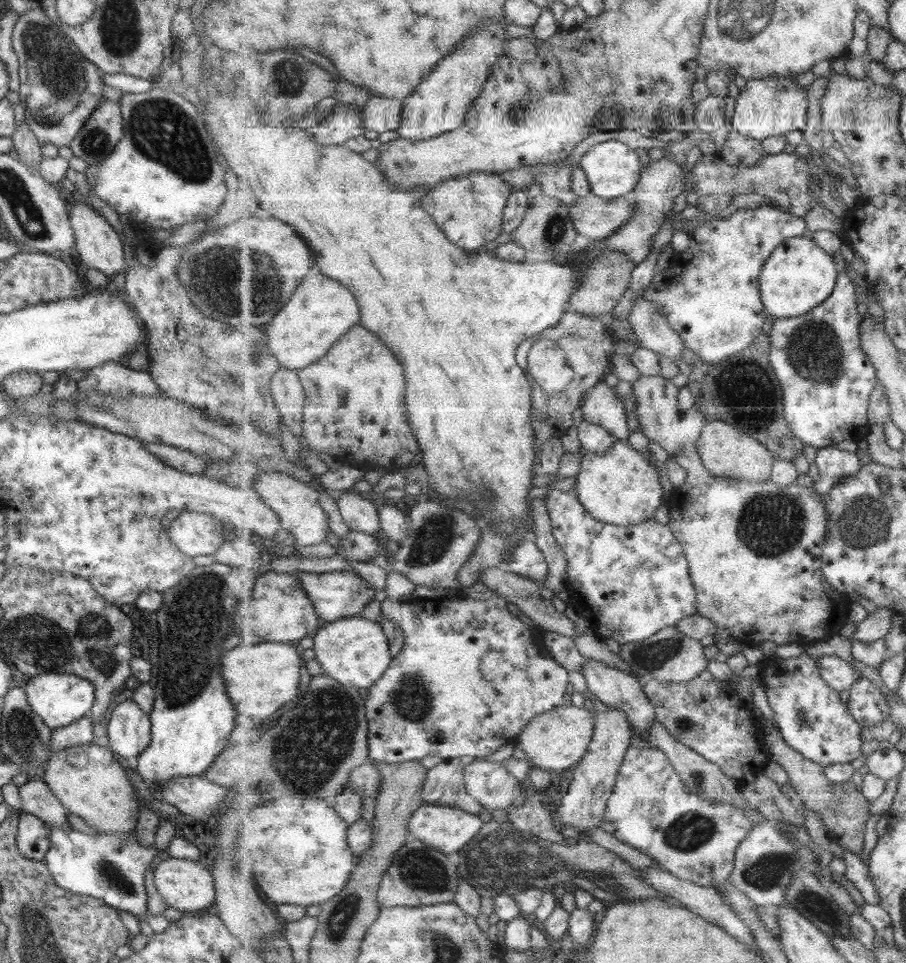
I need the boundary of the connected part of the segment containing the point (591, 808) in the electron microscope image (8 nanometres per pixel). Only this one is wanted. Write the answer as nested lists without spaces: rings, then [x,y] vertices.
[[[607,708],[606,712],[596,714],[595,734],[590,751],[575,765],[571,771],[571,782],[567,792],[558,797],[558,806],[554,808],[554,822],[559,826],[572,827],[584,835],[588,828],[601,827],[603,818],[607,813],[608,800],[614,791],[616,780],[618,779],[620,766],[626,759],[627,752],[631,748],[631,722],[629,715],[623,709]]]

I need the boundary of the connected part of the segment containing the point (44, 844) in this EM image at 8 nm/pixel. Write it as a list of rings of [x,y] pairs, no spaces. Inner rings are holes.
[[[20,813],[16,834],[16,849],[27,860],[41,861],[49,848],[48,834],[45,824],[35,816]]]

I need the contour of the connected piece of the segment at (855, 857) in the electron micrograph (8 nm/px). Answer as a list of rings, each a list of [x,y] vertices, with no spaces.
[[[843,846],[840,848],[840,855],[846,860],[848,866],[846,878],[861,892],[866,902],[879,905],[881,902],[879,891],[870,875],[870,869],[859,853]]]

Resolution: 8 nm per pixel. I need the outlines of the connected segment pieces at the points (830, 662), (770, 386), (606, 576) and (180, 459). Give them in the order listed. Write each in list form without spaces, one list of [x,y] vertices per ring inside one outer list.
[[[820,656],[817,659],[821,677],[827,681],[827,685],[837,691],[850,691],[863,678],[853,664],[838,656]]]
[[[688,347],[682,352],[684,362],[690,366],[688,388],[693,396],[693,406],[707,416],[707,422],[727,420],[733,388],[733,424],[743,428],[747,436],[755,436],[774,452],[774,458],[794,462],[803,454],[805,443],[791,430],[784,415],[782,386],[777,373],[773,370],[747,370],[747,352],[730,356],[721,364],[705,362],[693,349]]]
[[[576,486],[565,492],[556,489],[548,489],[546,492],[546,505],[551,517],[552,527],[554,528],[553,534],[555,535],[557,542],[562,545],[562,549],[565,551],[568,558],[567,592],[569,593],[569,598],[574,607],[591,622],[589,628],[593,629],[598,637],[601,637],[606,641],[615,639],[621,644],[634,643],[645,640],[664,628],[676,626],[676,624],[683,619],[699,612],[698,591],[695,588],[694,581],[691,580],[690,561],[687,560],[686,549],[683,548],[681,541],[675,536],[675,533],[671,530],[670,526],[656,522],[654,519],[649,519],[641,524],[631,526],[608,525],[606,522],[597,520],[597,518],[589,513],[583,506],[582,500],[578,497],[578,488]]]
[[[154,442],[143,443],[142,447],[153,456],[156,456],[159,462],[179,472],[202,474],[202,470],[206,466],[199,456],[177,447]]]

